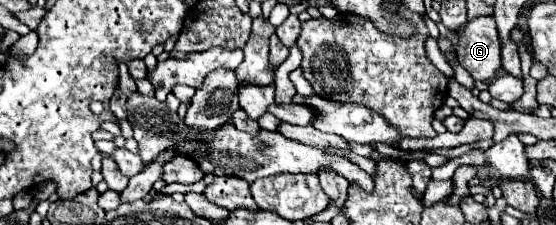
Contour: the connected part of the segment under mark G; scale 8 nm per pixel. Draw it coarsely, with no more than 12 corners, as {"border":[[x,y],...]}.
{"border":[[475,17],[459,33],[457,59],[475,81],[501,71],[493,17]]}

